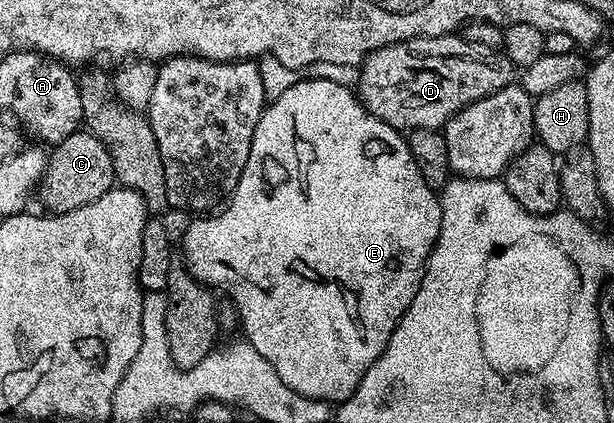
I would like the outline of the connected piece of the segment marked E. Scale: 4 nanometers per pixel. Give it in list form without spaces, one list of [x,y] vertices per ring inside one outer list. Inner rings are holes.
[[[307,78],[298,84],[294,84],[294,88],[286,88],[286,92],[282,92],[282,96],[271,99],[265,105],[264,114],[258,120],[258,128],[254,128],[254,140],[250,144],[250,156],[246,160],[246,168],[242,168],[242,176],[232,190],[227,202],[228,207],[217,218],[210,218],[212,216],[196,216],[192,218],[193,222],[189,224],[188,231],[184,234],[185,265],[192,268],[195,267],[194,264],[208,264],[220,271],[220,286],[232,297],[232,302],[236,305],[237,312],[240,313],[240,322],[244,325],[243,337],[272,365],[274,372],[278,372],[278,376],[282,376],[282,381],[285,384],[290,384],[290,388],[294,388],[294,392],[298,392],[307,398],[313,398],[319,402],[327,402],[329,404],[341,404],[351,397],[370,366],[382,356],[382,352],[386,348],[386,344],[390,340],[398,320],[406,312],[406,308],[410,308],[410,300],[414,300],[414,296],[422,284],[422,276],[428,266],[428,257],[432,255],[432,249],[436,246],[438,232],[442,224],[442,208],[440,207],[437,191],[430,189],[426,184],[426,180],[422,180],[422,172],[418,172],[418,164],[414,164],[414,156],[410,152],[405,135],[401,131],[396,130],[382,120],[378,120],[378,116],[371,114],[349,87],[342,84],[334,84],[334,80]]]

